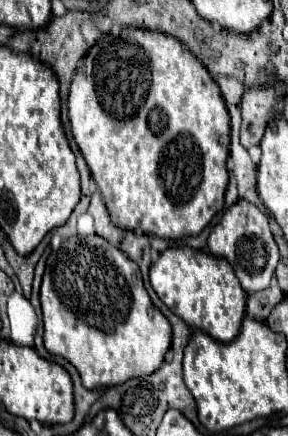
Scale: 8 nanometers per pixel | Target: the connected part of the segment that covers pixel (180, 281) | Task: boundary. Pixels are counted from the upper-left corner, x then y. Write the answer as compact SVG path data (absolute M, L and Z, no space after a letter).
M189 246L169 248L151 264L149 280L163 304L191 328L205 330L219 342L231 342L237 336L245 318L245 290L225 258L215 258Z

